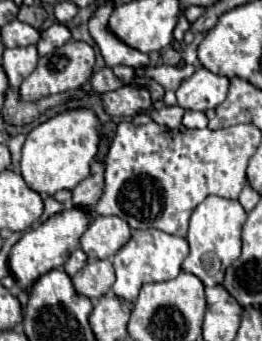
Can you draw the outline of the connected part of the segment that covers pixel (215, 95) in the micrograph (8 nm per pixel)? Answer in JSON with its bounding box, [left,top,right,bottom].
[177,68,229,112]

